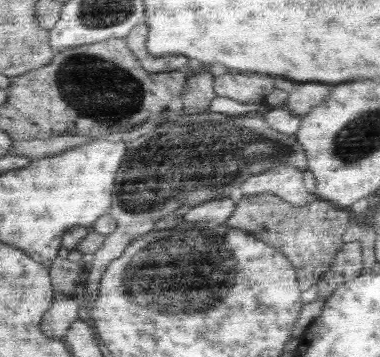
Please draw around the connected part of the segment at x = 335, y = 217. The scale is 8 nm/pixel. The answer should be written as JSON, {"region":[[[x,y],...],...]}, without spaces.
{"region":[[[257,194],[241,198],[226,225],[251,231],[251,235],[257,235],[257,239],[281,251],[296,269],[301,279],[301,291],[310,291],[311,285],[320,281],[337,251],[345,244],[341,239],[351,225],[349,210],[335,209],[327,200],[315,200],[298,207],[275,194]]]}

